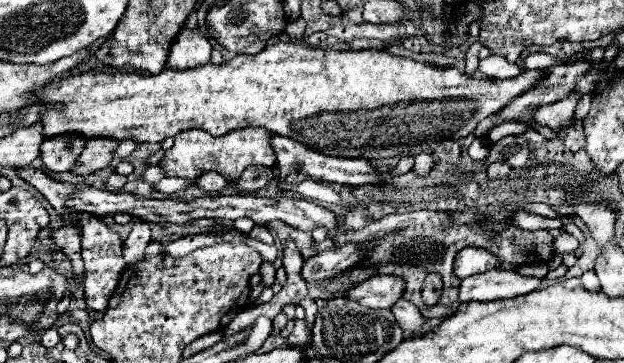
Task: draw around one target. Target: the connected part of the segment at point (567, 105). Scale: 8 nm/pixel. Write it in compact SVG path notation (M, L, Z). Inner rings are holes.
M571 93L571 97L567 97L563 101L557 101L557 103L551 103L551 105L541 105L533 113L533 117L535 117L537 123L547 125L553 131L563 131L569 125L571 115L575 113L577 101L579 101L579 95L577 93Z

